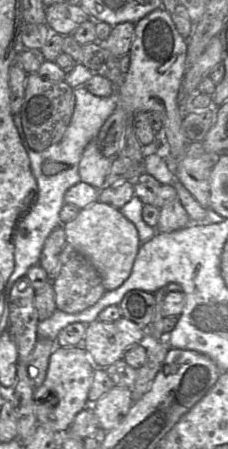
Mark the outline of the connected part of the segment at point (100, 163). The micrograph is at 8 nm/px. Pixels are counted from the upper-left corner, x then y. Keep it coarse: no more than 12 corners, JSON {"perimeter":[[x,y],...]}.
{"perimeter":[[91,140],[79,163],[81,181],[104,187],[113,158]]}

